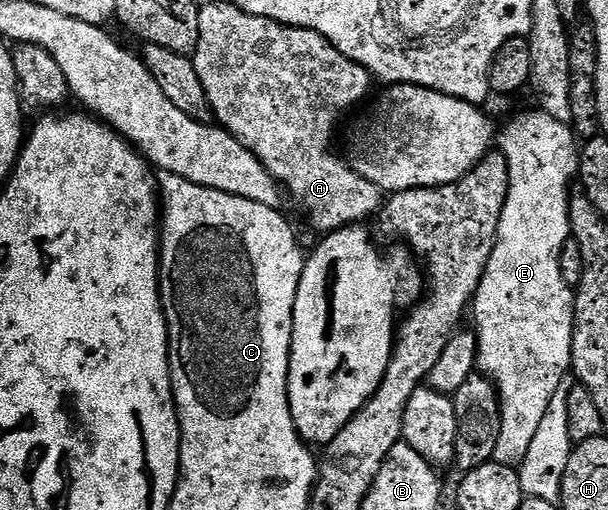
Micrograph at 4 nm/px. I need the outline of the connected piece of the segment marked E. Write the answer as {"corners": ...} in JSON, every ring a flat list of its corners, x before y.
{"corners":[[533,111,527,115,523,121,514,121,506,129,506,134,502,137,501,152,506,154,508,163,508,175,510,176,510,186,508,187,508,199,504,203,504,215,500,215,500,227,498,228,498,238,496,247,492,251,492,259,488,259,488,267,484,271,484,279,476,291,472,302,472,317,478,324,476,336,478,339,478,364,477,368,485,376,494,382,495,389,498,390,498,398,502,404,502,422,500,423,500,439,496,442,493,462,496,464,511,465,517,467,521,465,524,455,528,455,528,446,532,444,532,439,536,436,536,431,540,428,544,414,552,403,552,399,563,388,562,380,570,369,570,356,572,355,572,339,574,338,574,294,575,290,564,283,560,275,560,251,564,243,571,240,570,220,568,219,568,203,570,202,570,190,576,181,578,171,578,154,580,152,579,142,576,134,570,125,560,123,560,119,552,119,552,115,541,111]]}

